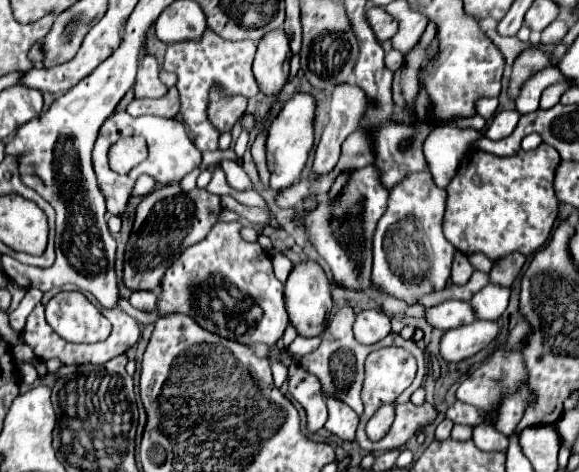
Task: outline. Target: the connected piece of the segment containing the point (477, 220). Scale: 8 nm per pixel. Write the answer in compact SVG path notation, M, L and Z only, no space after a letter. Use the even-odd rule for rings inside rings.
M539 144L535 150L529 150L529 152L519 150L517 154L503 156L503 158L495 154L487 154L483 150L469 150L464 155L463 162L460 162L461 166L455 178L447 186L447 206L443 216L445 238L453 242L453 246L457 246L457 250L461 250L463 254L481 252L489 256L493 262L513 252L521 252L523 256L535 254L549 240L553 224L559 216L559 200L553 190L553 178L559 162L561 162L559 152L547 144ZM475 172L479 172L481 176L479 184L471 182L471 176Z

